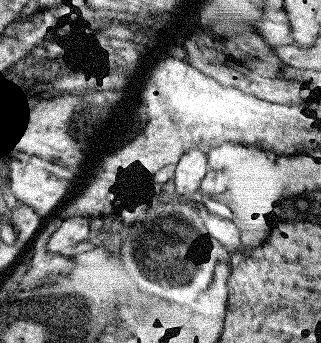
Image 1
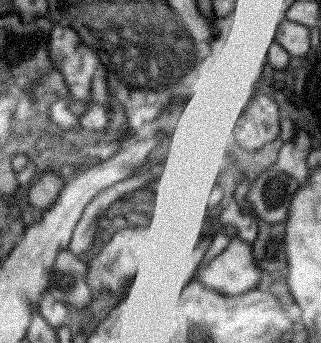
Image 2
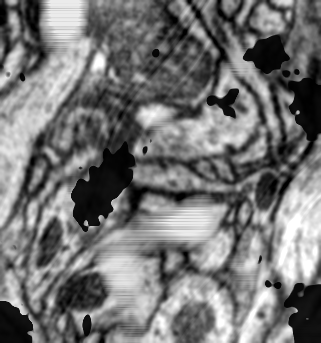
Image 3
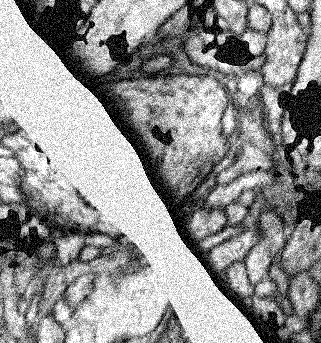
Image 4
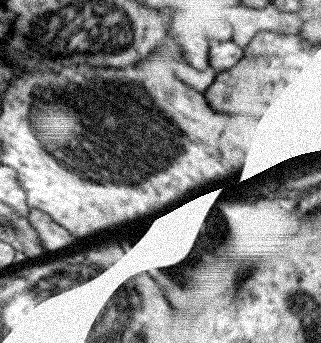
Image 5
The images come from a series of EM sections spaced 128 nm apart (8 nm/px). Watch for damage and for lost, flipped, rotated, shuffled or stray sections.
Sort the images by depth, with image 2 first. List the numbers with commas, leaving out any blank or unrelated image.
2, 3, 4, 1, 5

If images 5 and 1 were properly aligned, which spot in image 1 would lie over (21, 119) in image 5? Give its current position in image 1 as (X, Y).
(53, 121)

